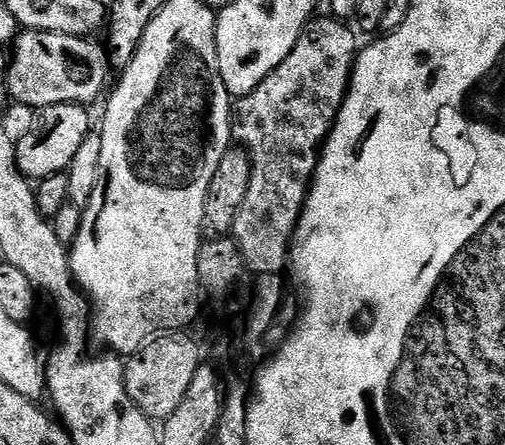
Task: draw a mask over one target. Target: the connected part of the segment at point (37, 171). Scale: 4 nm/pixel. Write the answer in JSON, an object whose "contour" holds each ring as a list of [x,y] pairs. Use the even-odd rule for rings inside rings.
{"contour":[[[72,102],[48,105],[37,111],[38,116],[30,130],[16,142],[16,163],[26,178],[39,182],[43,178],[67,171],[79,145],[91,133],[88,112],[87,107]]]}

